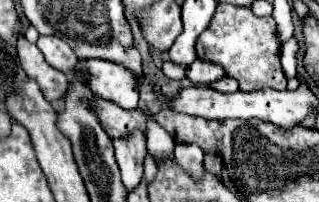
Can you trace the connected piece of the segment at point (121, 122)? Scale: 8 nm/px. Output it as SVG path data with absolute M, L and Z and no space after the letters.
M93 97L91 99L91 111L97 115L101 127L105 129L105 133L111 137L111 139L117 139L117 137L123 137L125 133L131 133L135 129L141 129L141 131L147 131L145 129L145 113L141 111L133 111L133 109L123 109L119 107L117 103L113 101L107 101L107 99L99 99L99 97Z

